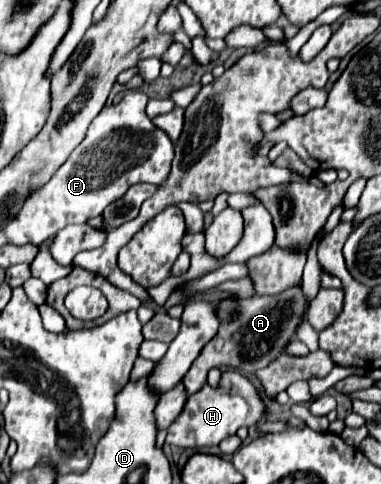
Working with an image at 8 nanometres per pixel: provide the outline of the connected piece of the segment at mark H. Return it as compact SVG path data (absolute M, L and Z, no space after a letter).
M228 371L222 375L218 389L204 385L204 389L188 397L184 411L168 427L166 443L182 449L212 447L212 445L218 445L222 439L234 435L238 427L254 427L262 415L264 415L264 403L258 397L254 385L240 373Z

